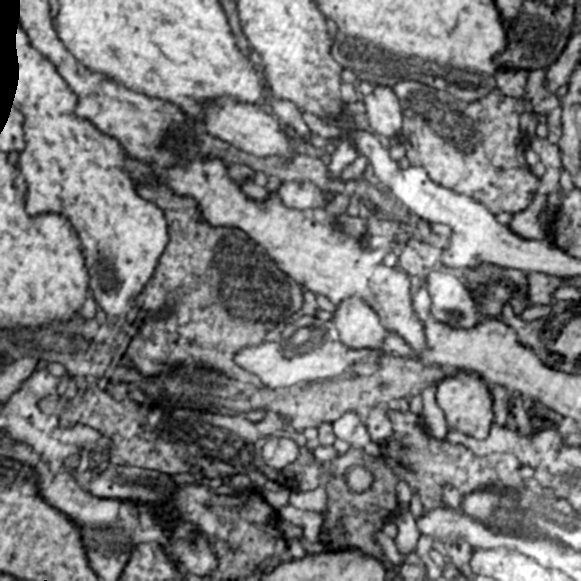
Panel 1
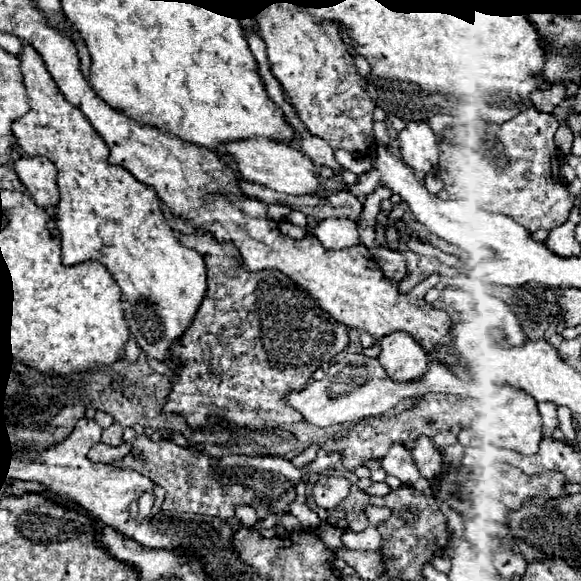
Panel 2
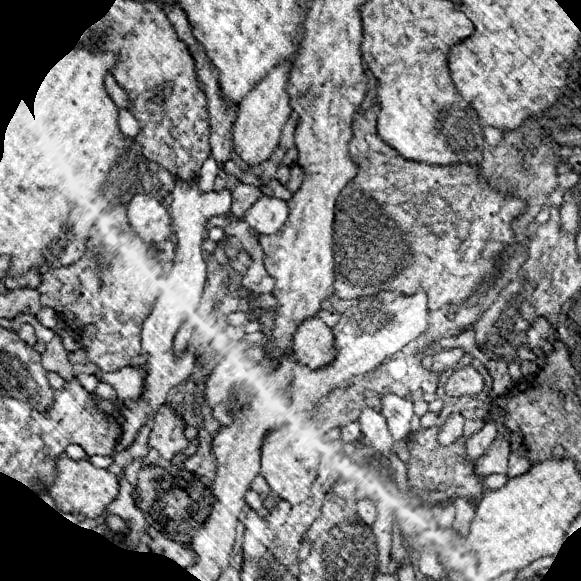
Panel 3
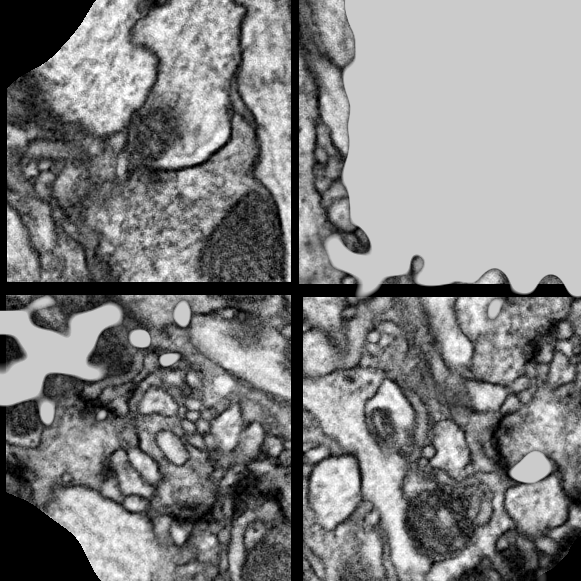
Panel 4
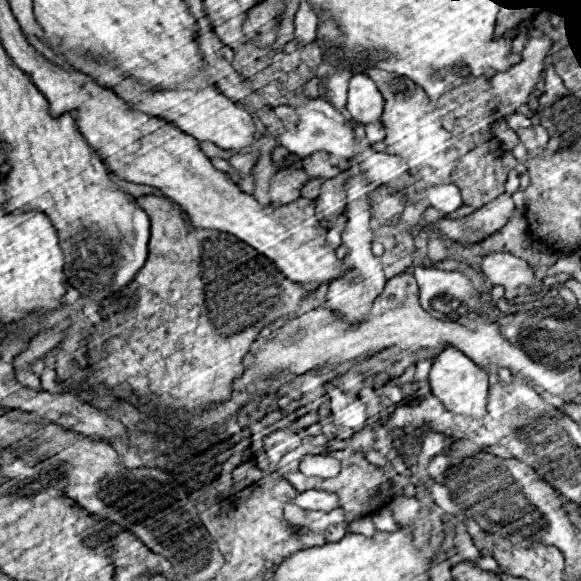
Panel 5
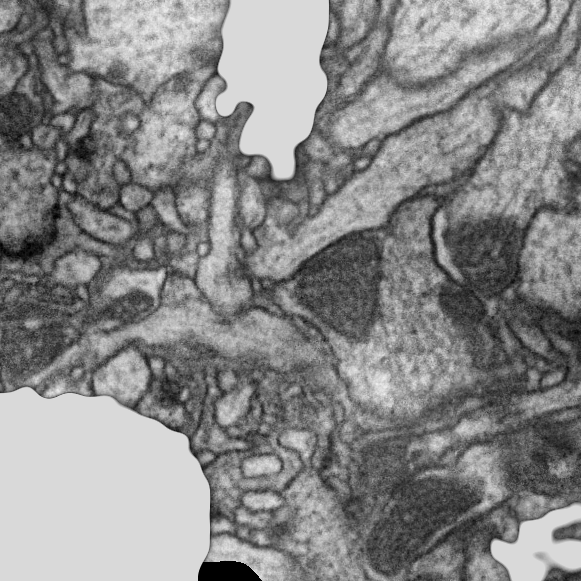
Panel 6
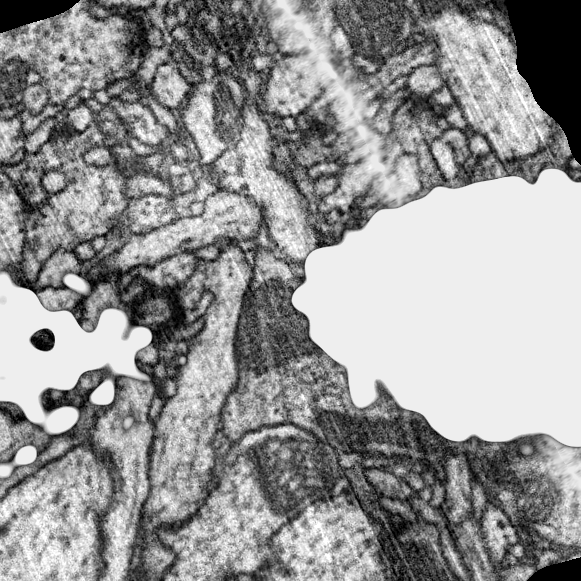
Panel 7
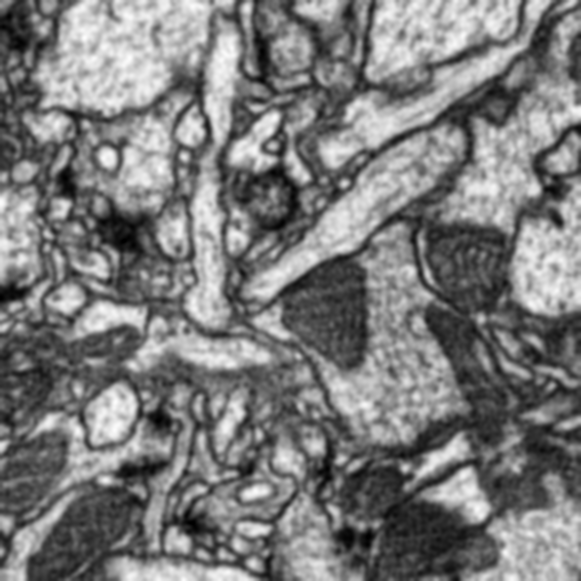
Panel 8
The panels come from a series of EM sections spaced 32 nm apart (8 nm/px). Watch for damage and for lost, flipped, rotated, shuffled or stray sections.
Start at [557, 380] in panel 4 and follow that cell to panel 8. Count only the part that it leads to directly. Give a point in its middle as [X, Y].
[25, 170]

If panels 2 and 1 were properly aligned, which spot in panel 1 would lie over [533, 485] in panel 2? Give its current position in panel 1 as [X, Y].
[483, 467]

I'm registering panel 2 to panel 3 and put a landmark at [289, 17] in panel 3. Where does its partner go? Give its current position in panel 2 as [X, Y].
[176, 116]

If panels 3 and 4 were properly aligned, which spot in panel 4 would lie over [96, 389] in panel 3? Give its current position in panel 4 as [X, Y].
[520, 404]

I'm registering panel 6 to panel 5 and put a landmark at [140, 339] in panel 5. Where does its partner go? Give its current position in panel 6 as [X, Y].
[440, 339]

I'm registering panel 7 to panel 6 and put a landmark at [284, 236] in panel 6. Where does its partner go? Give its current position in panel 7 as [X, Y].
[213, 288]

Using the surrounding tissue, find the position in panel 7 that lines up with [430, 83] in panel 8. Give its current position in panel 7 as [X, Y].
[110, 507]

